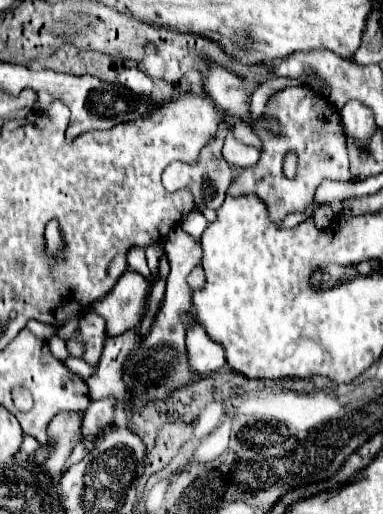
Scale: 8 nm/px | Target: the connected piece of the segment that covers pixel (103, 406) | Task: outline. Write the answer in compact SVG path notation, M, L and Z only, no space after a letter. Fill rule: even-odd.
M100 399L100 401L90 401L88 409L84 411L84 423L82 423L82 435L84 441L90 441L102 427L112 425L112 409L114 409L114 399Z

